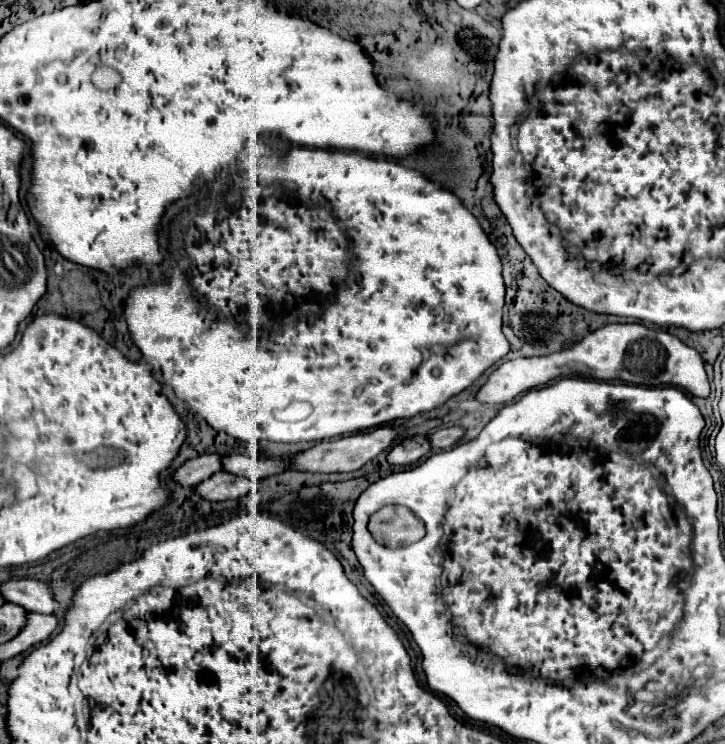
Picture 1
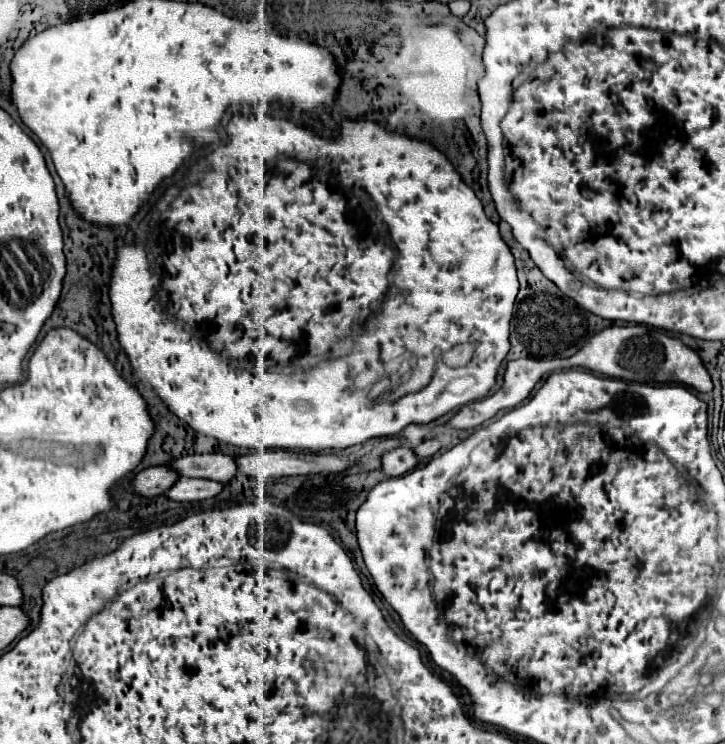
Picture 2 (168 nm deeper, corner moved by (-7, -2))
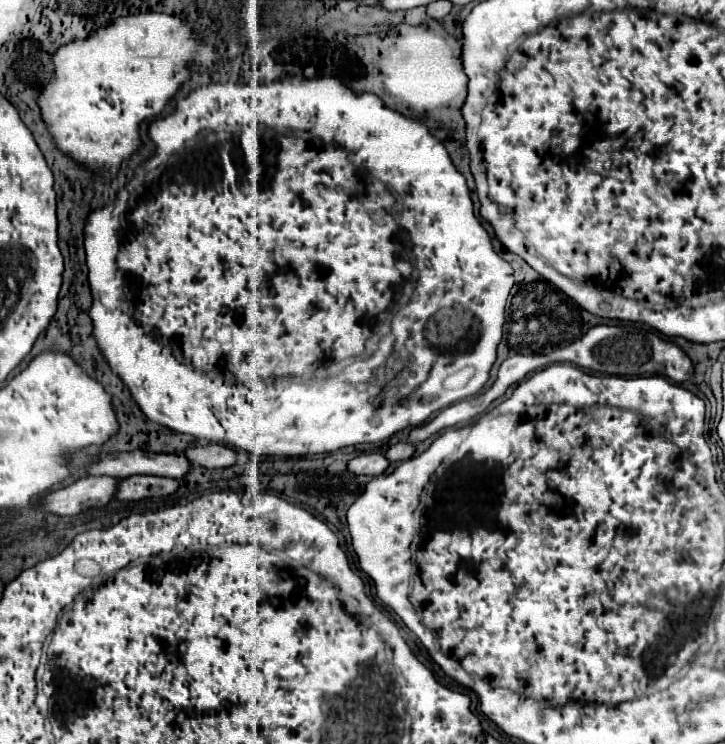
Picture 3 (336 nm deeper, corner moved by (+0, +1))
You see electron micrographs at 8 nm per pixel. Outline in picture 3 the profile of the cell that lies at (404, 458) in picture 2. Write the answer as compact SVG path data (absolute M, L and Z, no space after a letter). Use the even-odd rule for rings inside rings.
M368 453L368 455L360 455L360 457L354 457L350 463L348 463L348 469L356 475L382 475L386 469L388 469L390 461L386 455L382 453Z

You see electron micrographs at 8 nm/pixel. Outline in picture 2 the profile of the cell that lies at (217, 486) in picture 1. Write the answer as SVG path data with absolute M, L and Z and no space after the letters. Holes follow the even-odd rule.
M179 478L165 496L177 502L195 502L195 500L207 500L223 490L221 482L211 482L203 478Z

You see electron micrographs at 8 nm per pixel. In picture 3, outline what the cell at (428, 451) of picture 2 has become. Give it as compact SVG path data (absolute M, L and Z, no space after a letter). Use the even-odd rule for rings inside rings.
M400 441L400 443L392 445L392 447L386 451L386 457L388 457L390 461L404 461L404 459L410 459L410 457L414 455L414 451L416 451L416 447L414 447L412 443Z

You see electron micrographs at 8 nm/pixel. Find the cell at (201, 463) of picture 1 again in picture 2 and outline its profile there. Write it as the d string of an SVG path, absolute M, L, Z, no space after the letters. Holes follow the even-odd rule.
M155 466L155 468L145 468L139 474L135 474L129 482L127 482L127 490L131 490L137 496L149 498L149 496L159 496L163 494L167 488L171 488L171 484L175 484L179 476L167 468L167 466Z

